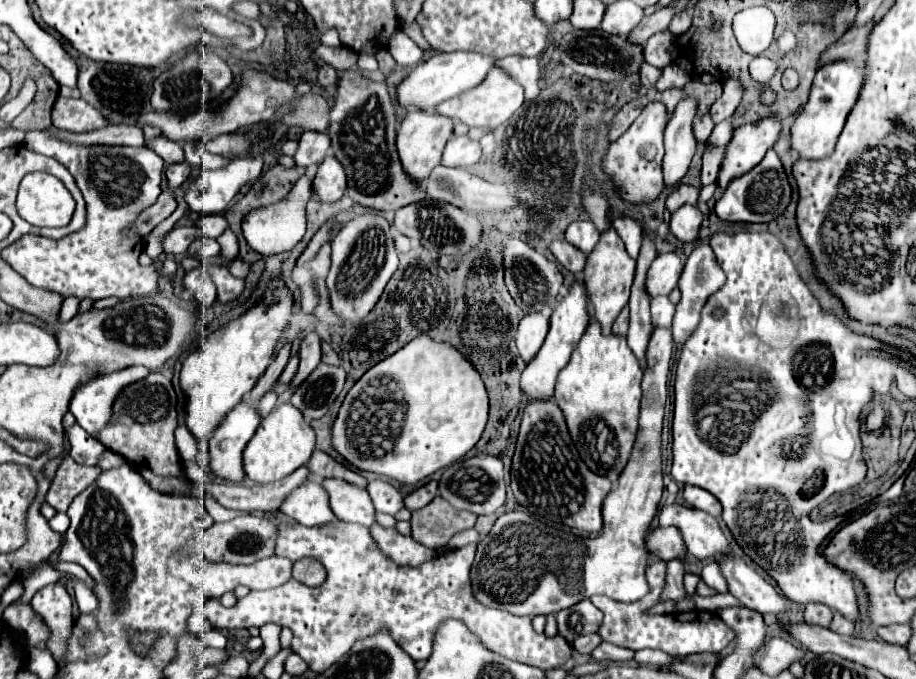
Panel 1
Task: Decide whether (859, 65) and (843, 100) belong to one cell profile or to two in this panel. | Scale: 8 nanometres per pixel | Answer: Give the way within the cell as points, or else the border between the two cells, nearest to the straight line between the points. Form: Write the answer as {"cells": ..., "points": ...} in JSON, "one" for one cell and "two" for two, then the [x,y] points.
{"cells":"one","points":[[844,82]]}

